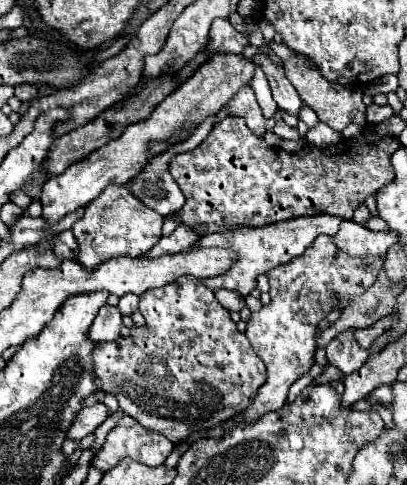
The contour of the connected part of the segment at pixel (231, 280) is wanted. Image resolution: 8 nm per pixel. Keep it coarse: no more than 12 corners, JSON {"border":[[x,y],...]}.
{"border":[[300,216],[204,236],[196,246],[238,252],[210,290],[248,296],[256,278],[334,236],[342,218]]}

